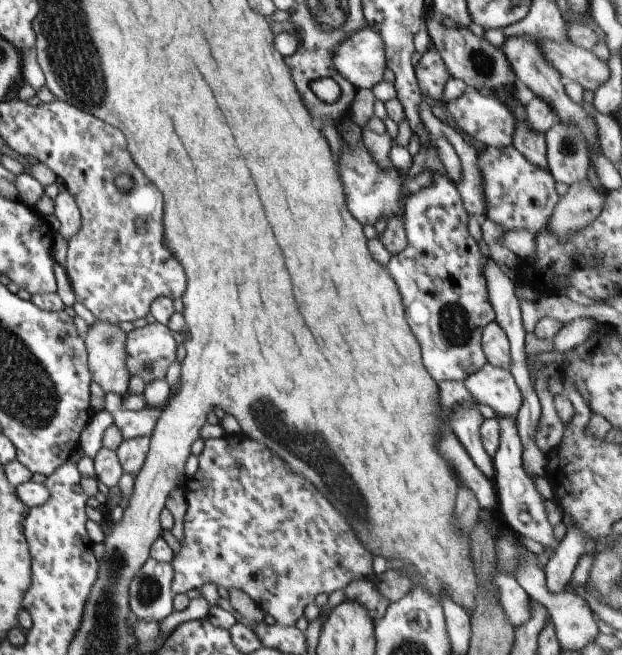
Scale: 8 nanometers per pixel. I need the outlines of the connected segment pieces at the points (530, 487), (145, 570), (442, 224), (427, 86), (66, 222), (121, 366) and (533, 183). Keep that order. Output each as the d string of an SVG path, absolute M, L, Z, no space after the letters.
M496 416L496 422L500 426L499 447L493 458L495 470L495 489L497 490L498 506L504 518L504 526L510 528L520 538L530 538L545 546L556 546L553 528L550 526L546 508L544 508L544 496L538 492L538 487L532 478L526 474L522 466L522 445L519 439L516 419L508 416Z
M150 557L144 563L144 566L138 570L138 574L132 578L128 588L128 598L131 612L134 613L134 619L152 620L152 622L162 622L175 612L173 605L174 593L171 589L174 580L174 568L171 563L158 562Z
M432 174L432 183L406 200L407 245L400 254L391 255L387 268L402 295L406 320L420 344L426 370L436 382L458 382L486 364L483 330L495 320L495 312L482 274L484 257L468 232L469 214L458 188L449 178Z
M434 46L422 52L421 59L415 67L415 73L422 94L441 101L452 76Z
M61 188L54 199L54 214L59 220L59 232L68 242L82 228L82 216L74 197Z
M95 320L88 326L88 331L83 339L87 350L87 363L92 373L93 381L102 386L105 393L114 392L121 397L129 390L129 378L131 377L126 366L126 336L118 324L110 324L104 320Z
M513 144L510 146L506 146L506 148L492 148L492 146L486 146L483 151L477 152L478 155L478 168L480 168L480 172L482 172L482 178L484 178L484 198L486 198L486 206L488 206L488 210L486 210L485 218L491 220L492 222L496 222L496 224L500 224L504 230L528 230L528 232L540 233L541 230L544 230L546 226L548 226L548 222L550 222L550 218L552 218L552 212L554 212L554 208L558 206L558 202L560 202L560 196L557 193L555 188L555 180L553 176L550 174L549 170L542 170L542 168L538 168L538 166L534 166L534 164L530 164L516 148L514 148Z

